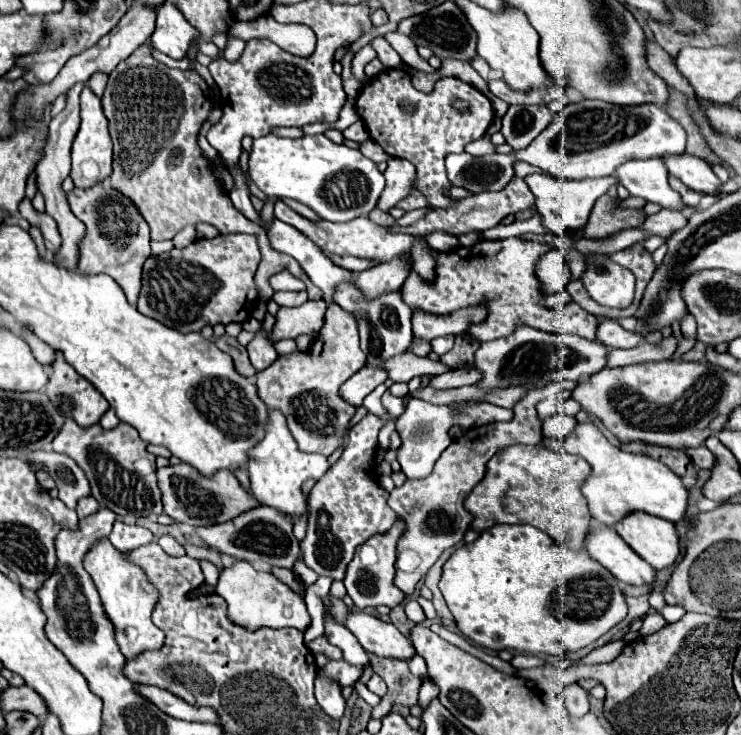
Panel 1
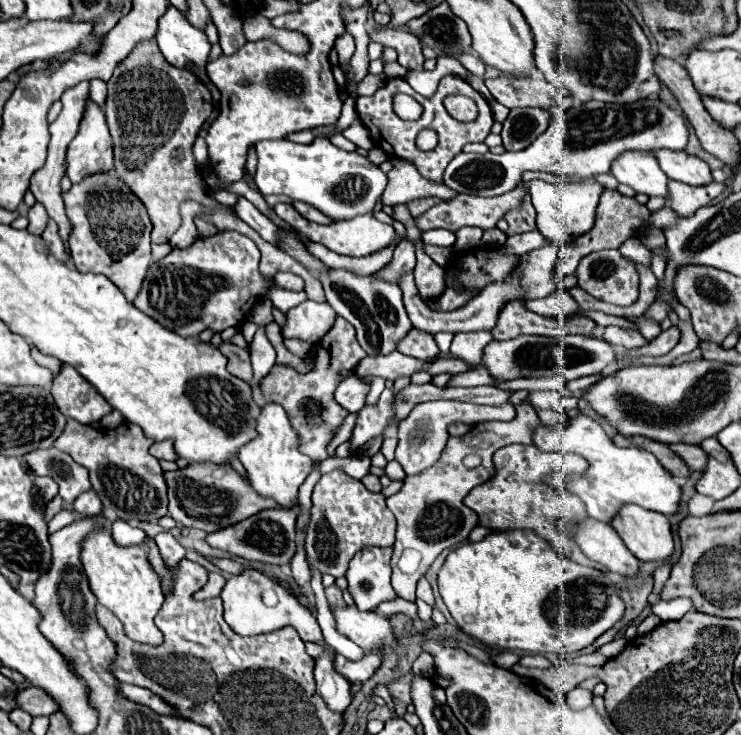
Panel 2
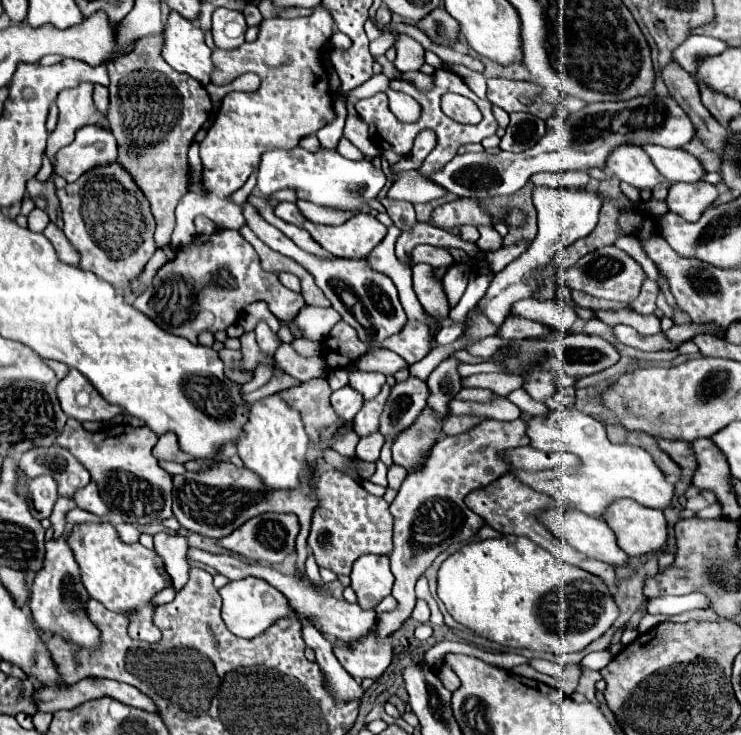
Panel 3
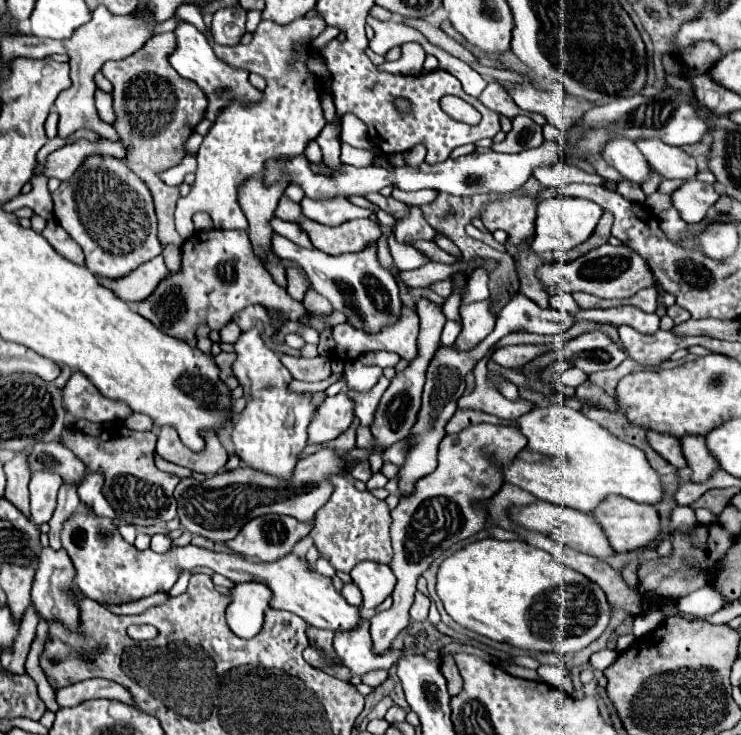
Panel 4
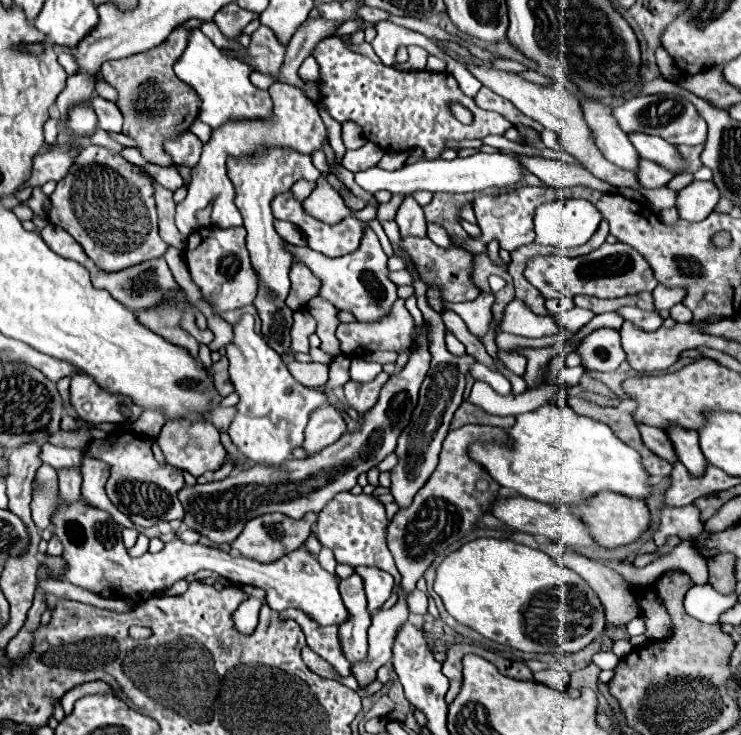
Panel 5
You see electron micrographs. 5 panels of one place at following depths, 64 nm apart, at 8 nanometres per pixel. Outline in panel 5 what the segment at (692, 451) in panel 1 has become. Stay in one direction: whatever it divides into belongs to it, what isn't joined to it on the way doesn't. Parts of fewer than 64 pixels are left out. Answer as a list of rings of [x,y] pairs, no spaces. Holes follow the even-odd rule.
[[[636,422],[638,430],[640,430],[640,436],[642,436],[642,442],[654,452],[658,454],[660,458],[668,460],[668,462],[676,462],[676,452],[672,448],[672,442],[668,440],[666,432],[662,428],[654,428],[654,426],[646,426],[642,422]]]

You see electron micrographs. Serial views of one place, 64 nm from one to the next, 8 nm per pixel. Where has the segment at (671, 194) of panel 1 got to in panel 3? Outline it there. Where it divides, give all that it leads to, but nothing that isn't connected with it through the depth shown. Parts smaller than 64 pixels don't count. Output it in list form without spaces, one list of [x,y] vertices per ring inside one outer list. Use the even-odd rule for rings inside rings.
[[[622,144],[616,146],[608,160],[606,160],[608,170],[622,182],[628,182],[640,190],[644,188],[656,188],[662,182],[660,172],[656,172],[656,166],[652,160],[648,160],[648,154],[640,146],[632,144]]]

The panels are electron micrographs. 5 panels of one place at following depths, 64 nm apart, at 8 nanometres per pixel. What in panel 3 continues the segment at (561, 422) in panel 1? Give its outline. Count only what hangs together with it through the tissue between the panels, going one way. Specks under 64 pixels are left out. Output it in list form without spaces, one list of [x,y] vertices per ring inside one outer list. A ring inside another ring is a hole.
[[[522,388],[514,390],[508,394],[508,400],[514,402],[526,416],[540,416],[540,414],[548,414],[548,408],[542,404],[542,402],[536,402],[532,400]]]

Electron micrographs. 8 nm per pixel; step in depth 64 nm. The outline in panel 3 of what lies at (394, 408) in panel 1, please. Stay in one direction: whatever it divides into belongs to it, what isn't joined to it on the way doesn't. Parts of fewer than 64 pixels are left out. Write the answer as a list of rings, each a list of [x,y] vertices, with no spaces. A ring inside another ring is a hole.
[[[384,384],[380,394],[372,400],[364,400],[360,412],[356,414],[354,422],[356,422],[356,432],[360,436],[368,436],[372,432],[376,432],[378,424],[380,424],[380,408],[384,408],[384,400],[388,398],[388,392],[390,392],[390,386]],[[324,472],[318,482],[318,496],[320,504],[314,510],[312,530],[308,536],[308,546],[314,552],[318,566],[330,568],[336,574],[350,574],[352,564],[364,554],[388,556],[392,552],[392,514],[388,510],[388,502],[368,494],[354,478],[346,478],[340,472]]]

